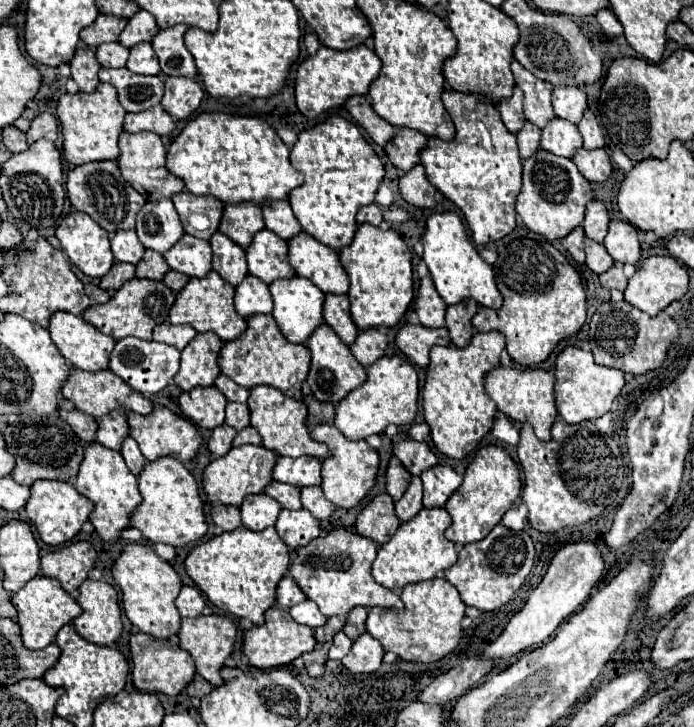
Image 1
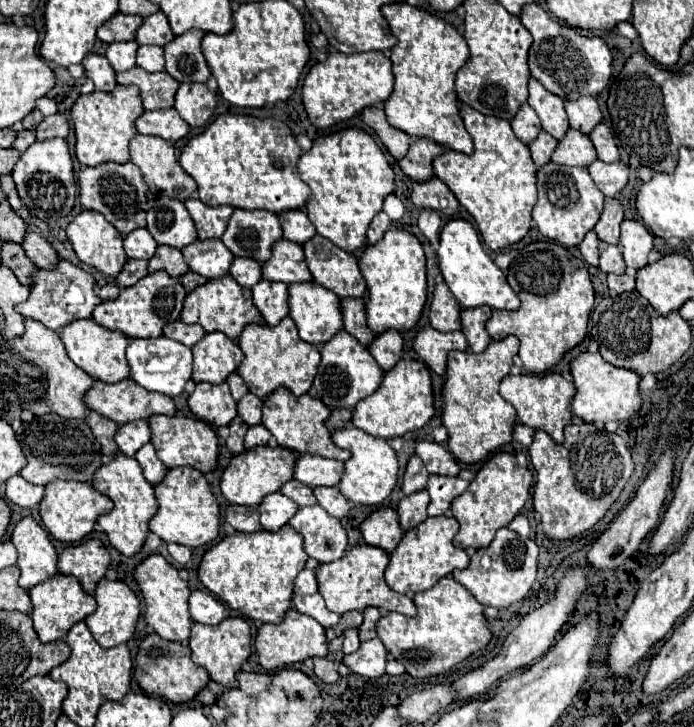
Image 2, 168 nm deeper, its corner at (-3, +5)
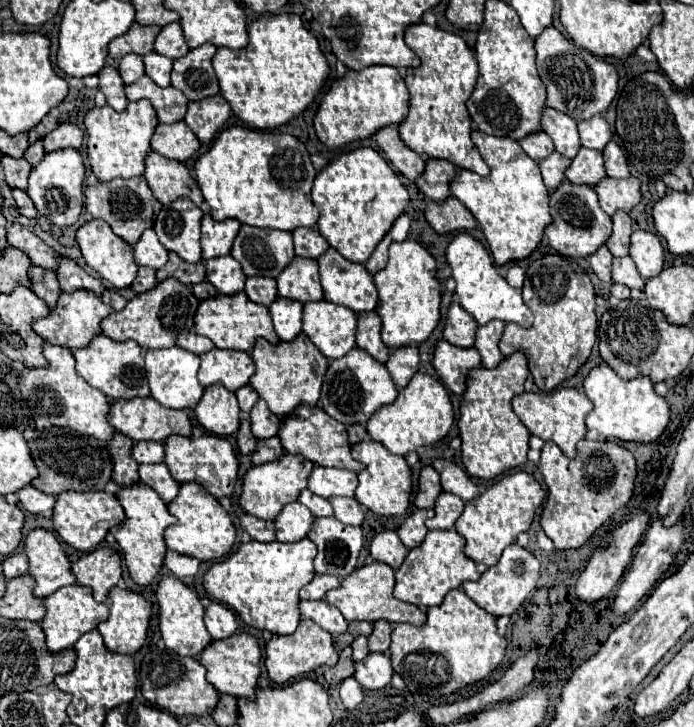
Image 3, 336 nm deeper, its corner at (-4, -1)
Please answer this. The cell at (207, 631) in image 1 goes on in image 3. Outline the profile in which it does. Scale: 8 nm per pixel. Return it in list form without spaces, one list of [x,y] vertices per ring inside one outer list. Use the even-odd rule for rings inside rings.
[[[238,632],[232,638],[214,640],[200,654],[200,664],[208,670],[206,678],[220,694],[232,694],[236,698],[256,698],[256,688],[260,680],[260,658],[262,658],[262,652],[256,638],[250,634]]]

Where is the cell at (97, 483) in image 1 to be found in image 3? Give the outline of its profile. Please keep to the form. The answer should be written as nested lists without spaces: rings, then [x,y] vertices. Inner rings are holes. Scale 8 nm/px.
[[[142,482],[120,488],[116,492],[116,496],[126,512],[126,518],[120,526],[112,528],[110,532],[114,534],[114,538],[118,540],[122,552],[124,552],[124,560],[126,560],[132,580],[140,586],[150,586],[164,564],[164,556],[168,550],[166,542],[164,542],[164,530],[174,524],[174,516],[168,512],[168,506],[158,498],[158,494]]]

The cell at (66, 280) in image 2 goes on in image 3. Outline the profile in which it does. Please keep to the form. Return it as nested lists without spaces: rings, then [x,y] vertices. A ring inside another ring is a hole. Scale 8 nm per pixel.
[[[76,290],[74,294],[60,294],[58,306],[54,310],[50,310],[50,314],[46,318],[34,320],[32,328],[36,334],[40,334],[48,344],[54,346],[64,346],[70,350],[78,350],[82,346],[88,346],[92,342],[92,338],[96,338],[100,334],[100,322],[112,312],[112,306],[106,306],[100,298],[96,298],[92,292],[88,290]]]

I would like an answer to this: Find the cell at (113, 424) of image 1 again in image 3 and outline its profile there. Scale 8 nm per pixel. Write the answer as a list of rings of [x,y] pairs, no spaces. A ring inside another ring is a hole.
[[[138,442],[132,450],[132,456],[138,464],[158,464],[164,462],[164,444],[162,442]]]

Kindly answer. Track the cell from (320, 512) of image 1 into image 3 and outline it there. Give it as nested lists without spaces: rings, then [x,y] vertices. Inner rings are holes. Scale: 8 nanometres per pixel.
[[[330,498],[330,504],[334,506],[334,516],[340,522],[352,524],[352,526],[360,526],[362,524],[366,510],[354,498]]]

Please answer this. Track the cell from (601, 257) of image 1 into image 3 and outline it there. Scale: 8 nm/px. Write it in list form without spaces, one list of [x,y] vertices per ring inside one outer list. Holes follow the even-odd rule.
[[[630,256],[624,258],[614,258],[612,264],[612,280],[618,284],[624,284],[628,288],[636,288],[636,290],[644,290],[646,280],[638,274],[634,260]]]

